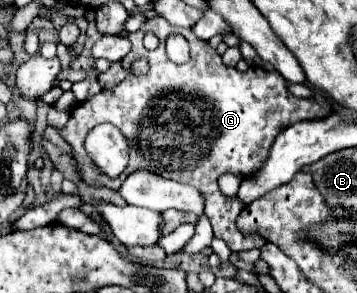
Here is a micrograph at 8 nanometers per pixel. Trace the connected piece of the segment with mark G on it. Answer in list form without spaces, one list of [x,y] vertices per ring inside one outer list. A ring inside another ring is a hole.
[[[149,18],[137,32],[133,34],[127,34],[129,42],[131,42],[131,52],[121,60],[121,66],[123,68],[129,68],[133,58],[135,56],[143,56],[149,60],[149,72],[145,76],[133,76],[133,74],[127,74],[127,78],[117,84],[115,88],[111,90],[101,90],[97,96],[89,98],[89,100],[83,100],[79,102],[71,114],[69,114],[69,120],[67,124],[63,126],[61,130],[61,138],[73,148],[73,160],[77,164],[77,172],[79,172],[79,178],[93,186],[93,188],[113,188],[113,190],[119,190],[123,180],[135,172],[135,170],[147,170],[147,172],[153,172],[157,176],[163,176],[163,178],[169,178],[169,180],[175,180],[175,182],[181,182],[181,184],[189,184],[189,186],[195,186],[203,192],[205,196],[205,208],[204,213],[209,218],[211,226],[213,228],[214,236],[225,240],[225,244],[233,250],[233,252],[243,252],[243,250],[251,250],[251,248],[261,248],[267,240],[261,236],[261,234],[243,234],[239,232],[237,228],[237,216],[241,214],[241,210],[245,208],[243,202],[233,196],[225,196],[219,186],[217,186],[217,180],[221,174],[237,174],[237,176],[243,176],[243,178],[249,178],[253,176],[261,166],[263,162],[267,160],[269,156],[269,150],[277,138],[277,134],[295,124],[295,122],[301,122],[301,120],[319,120],[319,118],[327,118],[331,112],[333,112],[333,106],[331,102],[321,94],[321,92],[313,92],[311,98],[295,98],[289,90],[287,90],[287,82],[277,74],[277,72],[269,72],[265,68],[249,68],[245,74],[239,74],[235,68],[229,68],[221,62],[221,56],[217,54],[215,48],[211,48],[207,42],[199,40],[191,30],[185,30],[181,28],[181,36],[187,38],[189,42],[189,48],[191,48],[191,60],[187,64],[173,64],[167,54],[165,54],[165,40],[167,36],[171,34],[179,34],[179,28],[171,28],[163,18]],[[145,32],[153,32],[159,36],[161,44],[157,50],[149,52],[143,48],[143,34]],[[99,122],[111,122],[113,126],[117,126],[121,130],[121,134],[127,138],[129,142],[129,164],[125,168],[125,172],[111,180],[99,172],[91,172],[91,168],[81,168],[81,136],[87,136],[87,132],[97,126]]]

